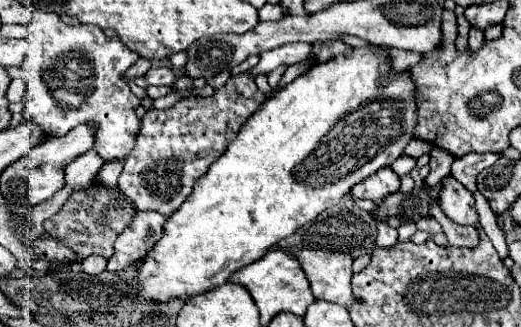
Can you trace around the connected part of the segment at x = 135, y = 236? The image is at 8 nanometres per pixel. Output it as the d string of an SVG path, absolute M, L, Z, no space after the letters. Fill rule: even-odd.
M140 211L132 223L118 235L114 255L108 259L107 269L112 272L128 269L146 257L164 233L164 215L154 211Z

